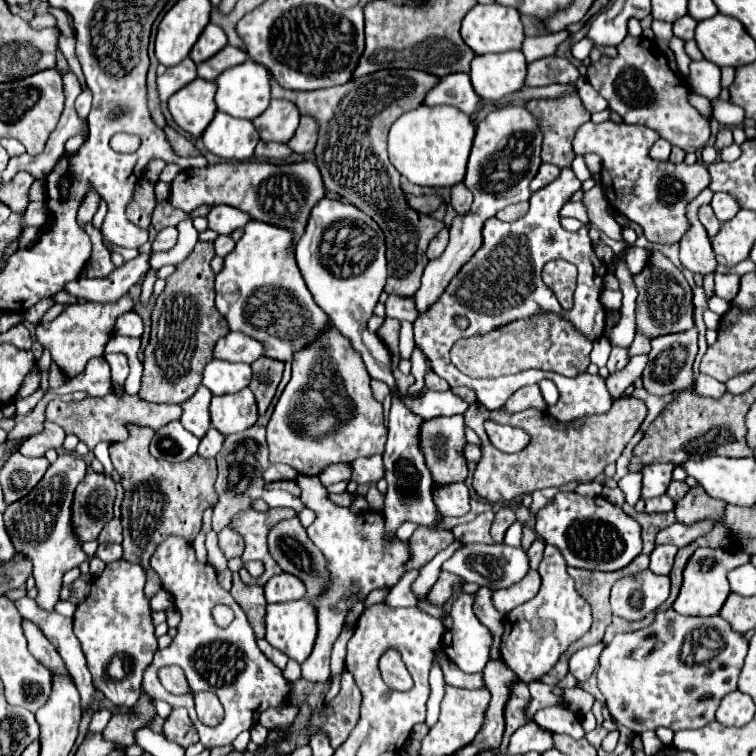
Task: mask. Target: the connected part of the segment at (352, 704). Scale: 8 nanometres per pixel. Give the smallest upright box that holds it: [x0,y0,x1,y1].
[316,671,360,749]

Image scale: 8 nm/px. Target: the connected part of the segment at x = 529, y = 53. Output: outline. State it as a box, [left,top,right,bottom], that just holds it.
[522,31,568,63]

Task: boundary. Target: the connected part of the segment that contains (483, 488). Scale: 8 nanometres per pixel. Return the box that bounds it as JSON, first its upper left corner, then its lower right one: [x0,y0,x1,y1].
[464,397,646,501]

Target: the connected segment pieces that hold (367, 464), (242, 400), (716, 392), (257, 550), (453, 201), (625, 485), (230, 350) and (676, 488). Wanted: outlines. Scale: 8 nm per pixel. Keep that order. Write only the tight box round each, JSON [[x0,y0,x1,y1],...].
[[352,455,384,483],[210,389,258,435],[694,374,727,399],[232,509,296,585],[450,183,472,215],[618,473,642,505],[214,331,264,363],[666,481,690,501]]

